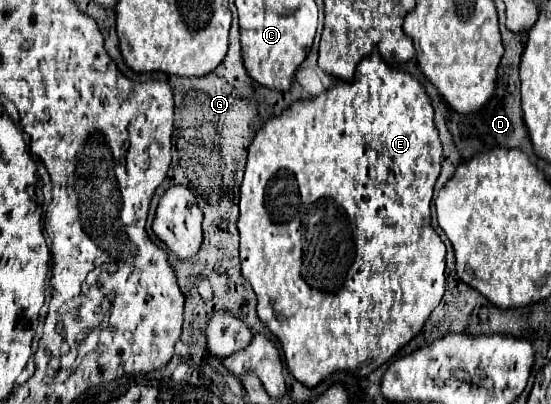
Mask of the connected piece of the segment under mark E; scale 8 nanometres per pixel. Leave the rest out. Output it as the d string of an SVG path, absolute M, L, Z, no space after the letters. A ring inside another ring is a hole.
M372 51L372 55L368 55L368 59L360 63L360 67L356 69L356 77L352 81L336 81L334 87L330 87L318 97L294 101L280 115L270 117L252 139L248 149L246 173L240 185L238 231L242 275L252 285L258 297L260 321L276 335L276 339L282 345L288 371L306 387L314 387L330 373L344 369L350 369L366 377L382 363L386 363L390 357L394 357L396 351L404 347L412 337L416 337L424 321L438 307L444 295L446 245L430 225L430 201L434 183L440 175L440 157L442 145L438 139L438 129L434 125L432 101L426 89L410 73L388 67L380 59L378 51Z

